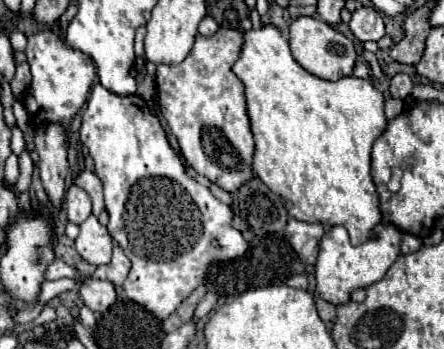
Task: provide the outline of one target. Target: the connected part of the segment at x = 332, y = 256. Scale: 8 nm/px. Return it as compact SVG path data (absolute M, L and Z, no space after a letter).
M377 224L371 232L371 236L359 244L353 246L349 240L349 234L343 226L333 226L329 232L323 234L319 244L319 256L315 262L315 282L317 292L323 300L337 304L351 302L351 294L357 288L369 288L369 284L375 284L385 276L385 272L391 268L391 264L399 256L399 242L403 238L403 232L395 228L393 224Z

